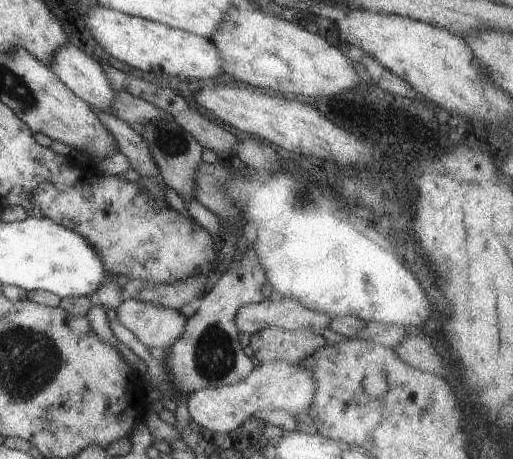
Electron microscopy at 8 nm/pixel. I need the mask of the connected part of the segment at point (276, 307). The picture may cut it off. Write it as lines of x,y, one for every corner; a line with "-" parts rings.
272,296
254,304
239,306
235,312
235,327
238,334
247,332
249,335
264,327
285,331
299,328
318,330
326,327
331,318
324,312
303,308
294,299

